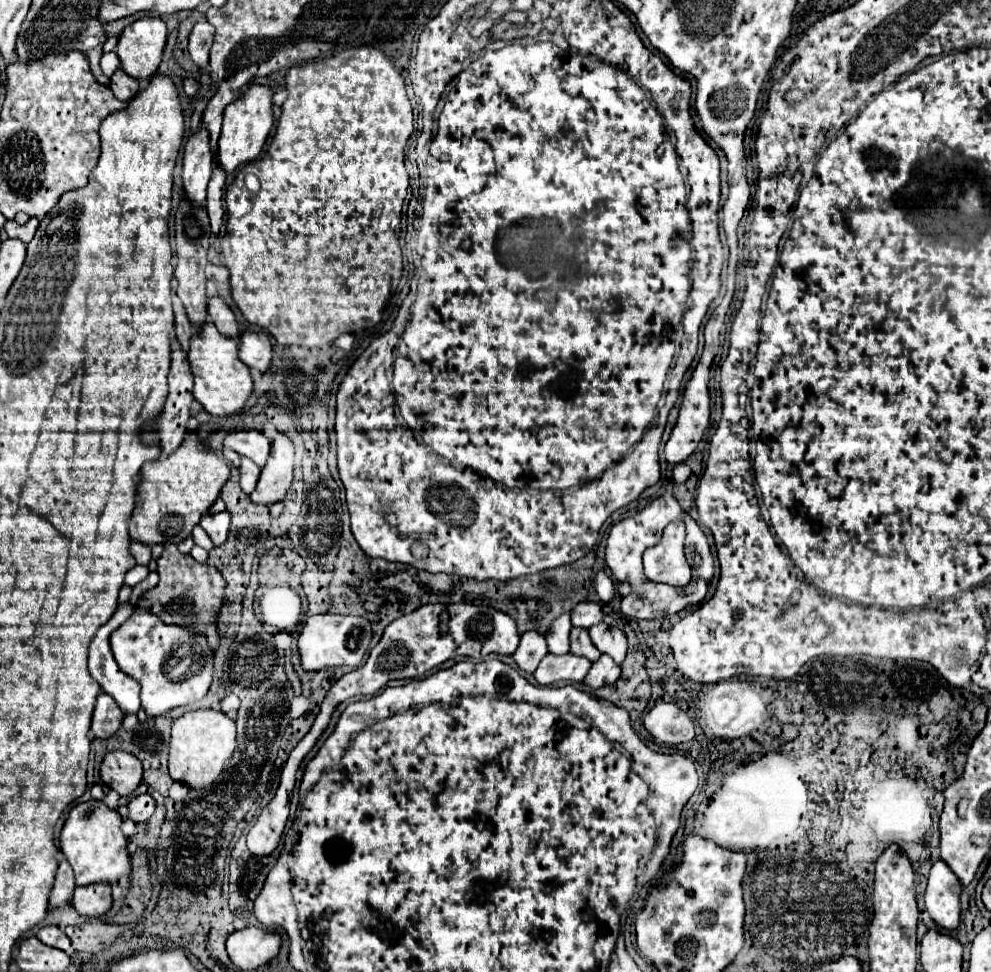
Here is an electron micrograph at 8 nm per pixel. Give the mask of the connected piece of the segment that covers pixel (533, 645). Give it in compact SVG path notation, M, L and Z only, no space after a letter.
M525 631L521 635L521 643L517 651L513 653L513 659L521 669L525 669L527 673L533 673L545 653L547 653L545 635L539 631Z

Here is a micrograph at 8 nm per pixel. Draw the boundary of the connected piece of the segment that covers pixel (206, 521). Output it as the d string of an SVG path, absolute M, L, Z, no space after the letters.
M227 511L217 513L217 515L205 515L199 525L207 531L207 535L211 537L211 541L215 545L223 545L225 539L227 539L227 533L229 533L231 515Z

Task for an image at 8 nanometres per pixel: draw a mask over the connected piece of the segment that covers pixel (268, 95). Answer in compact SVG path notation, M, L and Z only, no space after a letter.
M253 83L239 99L225 107L223 129L219 137L219 165L227 173L231 173L239 165L257 159L271 129L273 129L273 89L269 85Z

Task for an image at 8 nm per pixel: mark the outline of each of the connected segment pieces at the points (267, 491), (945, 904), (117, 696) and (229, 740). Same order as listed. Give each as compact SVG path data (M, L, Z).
M277 435L271 443L271 455L261 471L255 491L249 495L257 505L273 505L283 501L293 481L293 443L285 435Z
M939 859L937 863L933 863L931 871L929 871L929 883L925 889L925 905L927 911L931 915L931 919L945 929L957 929L959 925L959 913L961 913L961 881L957 879L957 875L953 871L949 871L949 865L943 863L943 859Z
M121 603L113 617L99 627L89 647L89 673L101 685L105 693L109 693L123 713L137 713L141 709L139 701L139 683L125 675L113 659L109 647L109 635L115 627L119 627L125 619L131 617L135 607L131 603Z
M215 709L187 711L179 719L175 719L169 743L169 775L175 781L187 783L191 789L203 789L211 785L219 777L225 767L225 761L233 755L237 747L235 729L235 721L223 711Z

